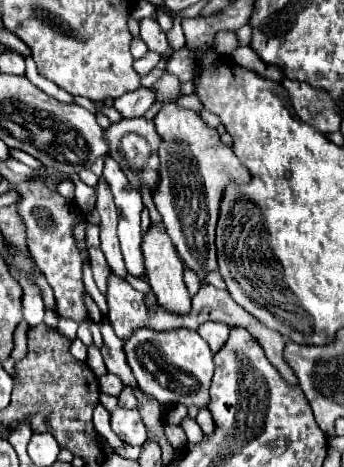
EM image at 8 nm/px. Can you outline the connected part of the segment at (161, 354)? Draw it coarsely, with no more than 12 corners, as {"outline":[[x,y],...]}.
{"outline":[[187,328],[137,330],[123,346],[161,404],[209,402],[213,354]]}

